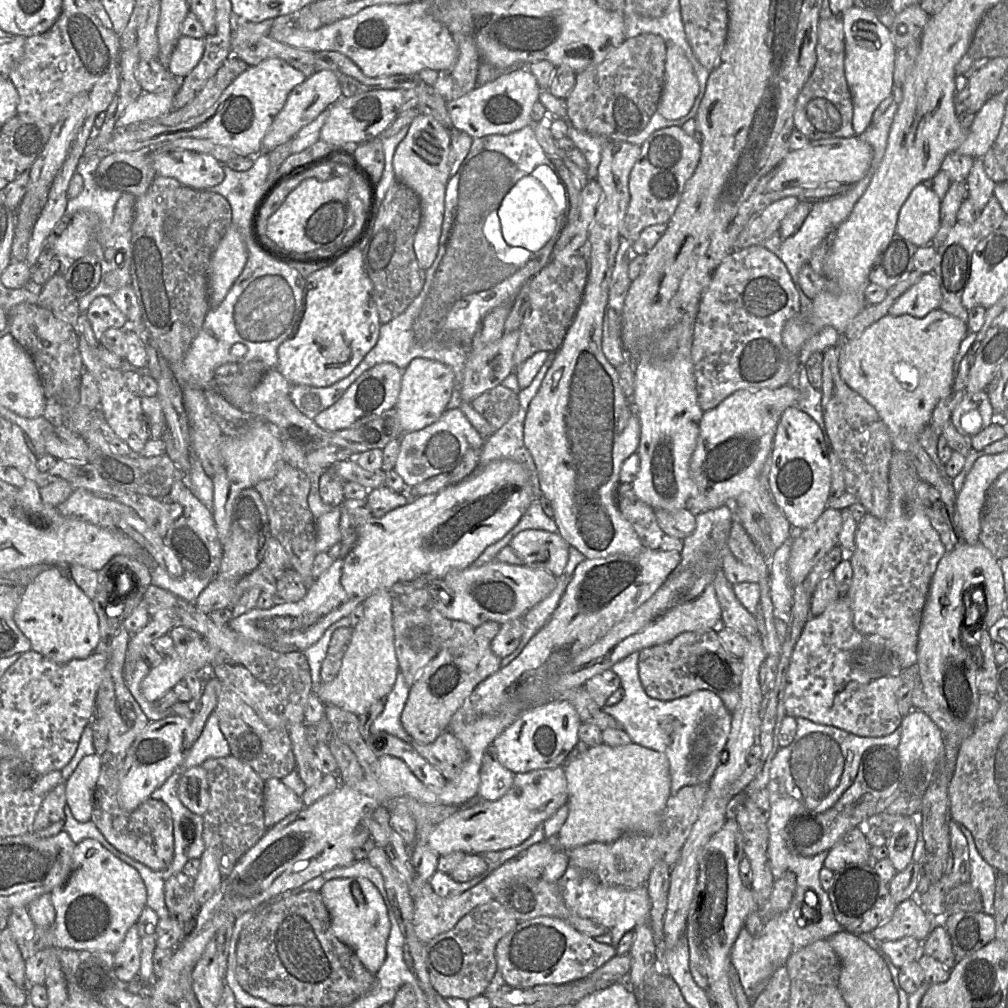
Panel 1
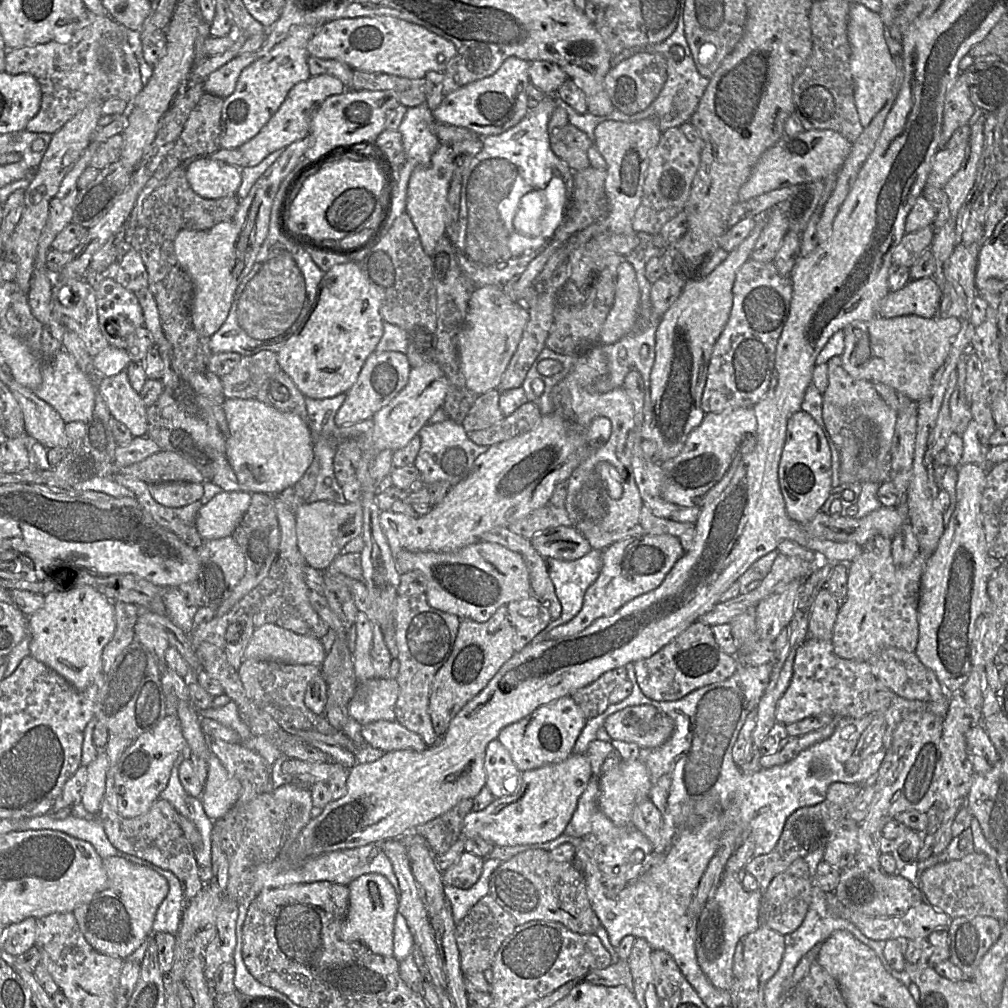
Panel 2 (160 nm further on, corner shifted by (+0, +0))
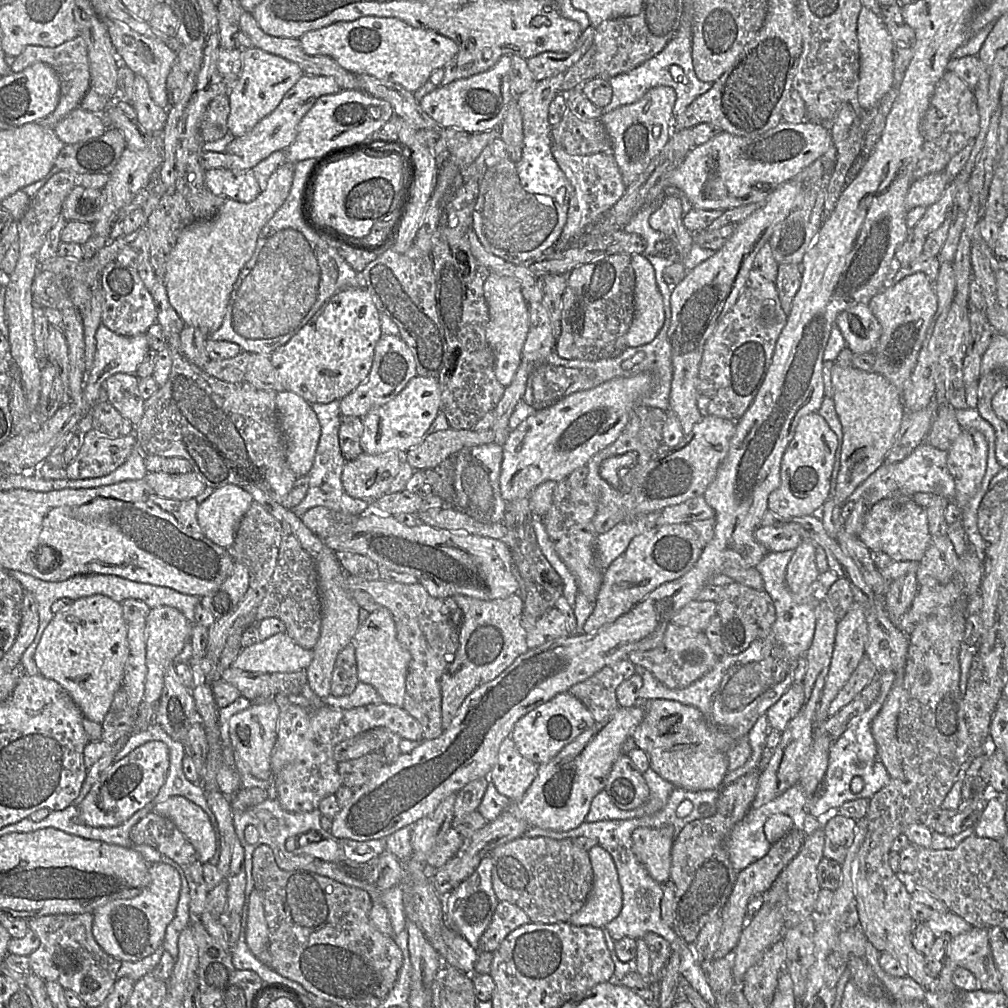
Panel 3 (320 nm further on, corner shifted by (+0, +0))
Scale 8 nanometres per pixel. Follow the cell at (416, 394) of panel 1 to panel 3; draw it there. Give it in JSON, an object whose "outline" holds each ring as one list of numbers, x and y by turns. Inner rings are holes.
{"outline":[[414,376,392,400,373,409,362,418,362,453,378,455,390,450,406,453,416,447,428,434,428,429,440,410,440,401,441,388,437,379]]}

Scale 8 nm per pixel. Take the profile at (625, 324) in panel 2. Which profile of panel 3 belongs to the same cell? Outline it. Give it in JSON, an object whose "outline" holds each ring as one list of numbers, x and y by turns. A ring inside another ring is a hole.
{"outline":[[632,254,635,273,635,312,626,335,628,347,651,342,663,326,665,313,663,298,656,283,655,271,643,254]]}

